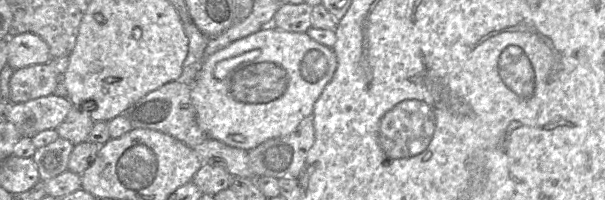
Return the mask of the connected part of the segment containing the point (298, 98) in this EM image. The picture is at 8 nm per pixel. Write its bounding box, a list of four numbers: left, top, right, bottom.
[191,26,336,151]

